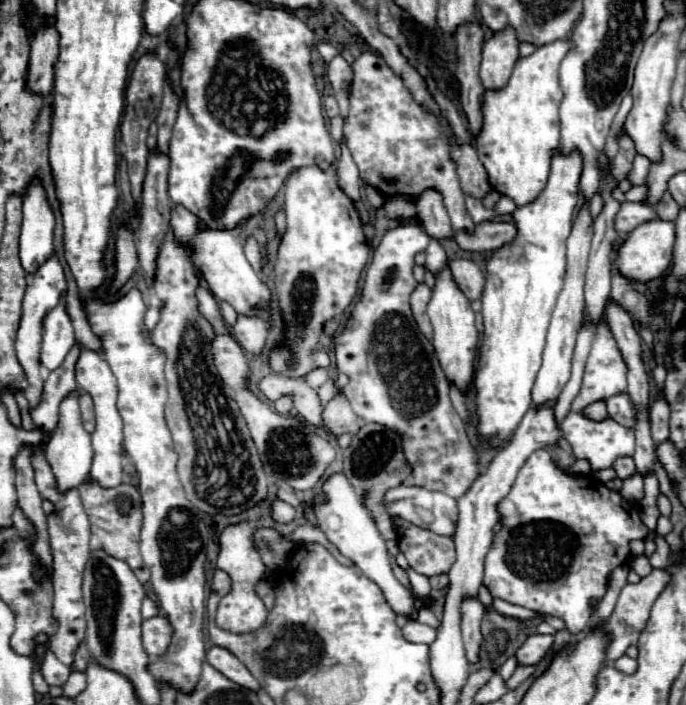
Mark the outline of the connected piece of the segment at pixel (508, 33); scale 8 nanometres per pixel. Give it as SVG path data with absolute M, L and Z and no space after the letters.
M512 27L494 33L482 49L480 79L486 89L500 89L508 83L514 63L518 61L518 37Z

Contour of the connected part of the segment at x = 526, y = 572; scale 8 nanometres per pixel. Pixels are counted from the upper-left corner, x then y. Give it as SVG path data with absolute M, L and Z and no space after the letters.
M538 449L534 451L528 461L524 463L524 467L520 469L516 481L514 481L514 487L510 489L510 493L506 495L506 499L502 499L502 503L498 503L498 515L500 515L500 523L502 523L502 529L494 533L494 539L492 539L492 545L490 545L490 551L486 555L486 563L484 563L484 585L488 587L490 595L492 597L498 597L498 599L504 599L512 605L520 605L520 607L526 607L526 609L532 609L540 615L554 615L554 617L560 617L566 621L566 627L572 635L578 635L580 631L584 631L588 627L588 617L592 615L592 607L590 607L590 599L602 599L604 593L606 593L606 583L608 583L608 577L612 573L614 567L618 565L624 565L628 563L628 557L630 557L630 549L628 549L628 543L632 539L644 539L648 529L642 525L640 521L640 515L638 515L638 509L630 503L626 503L626 499L618 493L618 491L612 491L612 489L606 489L596 477L574 477L574 475L568 475L568 473L562 473L560 469L554 467L552 463L552 457L546 449Z

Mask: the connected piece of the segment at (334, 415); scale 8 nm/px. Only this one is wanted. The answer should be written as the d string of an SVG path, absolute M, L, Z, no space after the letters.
M342 391L336 393L336 397L324 407L322 411L322 419L326 419L326 429L336 437L342 433L350 433L356 435L360 425L358 425L358 417L354 415L354 411L350 409L350 403L344 399Z

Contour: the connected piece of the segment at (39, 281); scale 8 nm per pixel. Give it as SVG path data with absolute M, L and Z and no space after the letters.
M52 255L32 277L28 277L28 287L26 295L22 301L22 319L20 319L20 329L16 335L16 357L24 369L24 379L26 379L26 389L24 397L28 399L30 407L36 407L40 403L42 395L42 375L40 375L40 343L42 343L42 321L50 309L54 309L62 293L66 291L66 277L62 271L62 265L58 263L56 255Z

